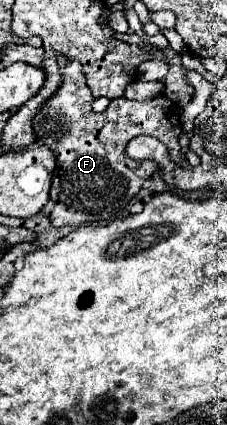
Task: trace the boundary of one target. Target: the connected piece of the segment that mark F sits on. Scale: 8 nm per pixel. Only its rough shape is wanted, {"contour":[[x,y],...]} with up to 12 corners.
{"contour":[[77,61],[37,109],[57,169],[51,225],[111,223],[141,191],[125,143],[159,139],[183,163],[179,105],[111,99]]}

